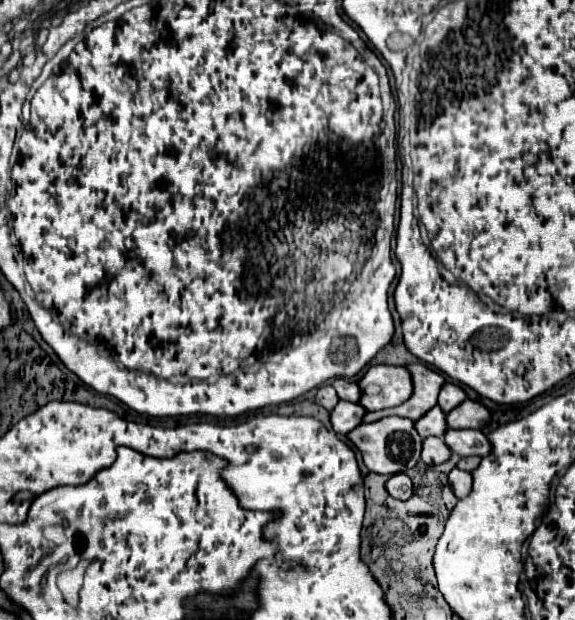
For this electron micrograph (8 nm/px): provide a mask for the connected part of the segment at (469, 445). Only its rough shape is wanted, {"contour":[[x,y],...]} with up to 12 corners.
{"contour":[[448,429],[444,441],[460,457],[486,457],[490,441],[478,429]]}

